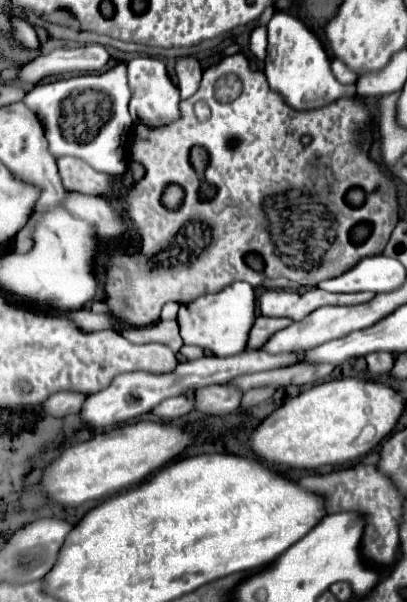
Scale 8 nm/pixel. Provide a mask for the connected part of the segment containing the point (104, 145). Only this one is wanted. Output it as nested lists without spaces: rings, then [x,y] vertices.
[[[117,64],[115,68],[107,70],[105,74],[85,74],[85,76],[75,76],[71,80],[37,84],[25,96],[23,102],[31,110],[35,110],[35,114],[43,122],[45,136],[49,140],[49,152],[55,158],[77,156],[77,158],[83,158],[89,166],[93,166],[99,172],[105,172],[105,174],[113,172],[113,176],[121,176],[127,170],[123,154],[125,154],[125,144],[127,144],[129,130],[133,126],[133,120],[131,120],[129,110],[127,110],[129,98],[131,98],[131,90],[129,90],[129,84],[127,84],[127,68],[125,68],[125,64]]]

